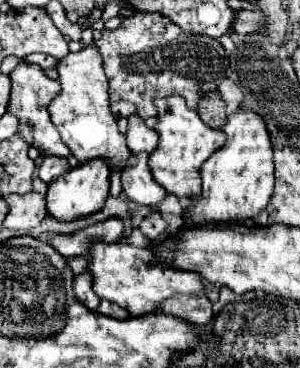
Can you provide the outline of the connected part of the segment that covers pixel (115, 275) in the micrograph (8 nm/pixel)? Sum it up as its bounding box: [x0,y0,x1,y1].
[87,240,203,316]

